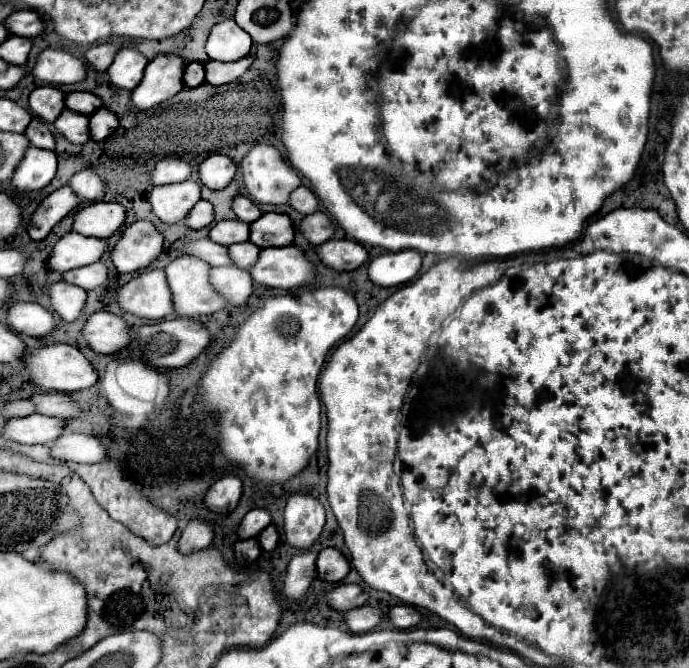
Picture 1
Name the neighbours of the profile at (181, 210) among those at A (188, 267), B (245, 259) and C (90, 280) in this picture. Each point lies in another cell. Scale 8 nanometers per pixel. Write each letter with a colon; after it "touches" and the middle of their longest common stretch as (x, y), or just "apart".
A: apart
B: apart
C: apart

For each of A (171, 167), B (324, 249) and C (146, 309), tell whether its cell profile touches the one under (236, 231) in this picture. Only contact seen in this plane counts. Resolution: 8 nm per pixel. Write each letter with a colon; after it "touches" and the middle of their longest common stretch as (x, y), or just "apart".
A: apart
B: apart
C: apart

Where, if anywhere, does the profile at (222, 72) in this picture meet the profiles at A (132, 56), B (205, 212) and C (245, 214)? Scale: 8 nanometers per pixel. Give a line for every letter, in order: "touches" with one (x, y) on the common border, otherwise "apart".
A: apart
B: apart
C: apart

